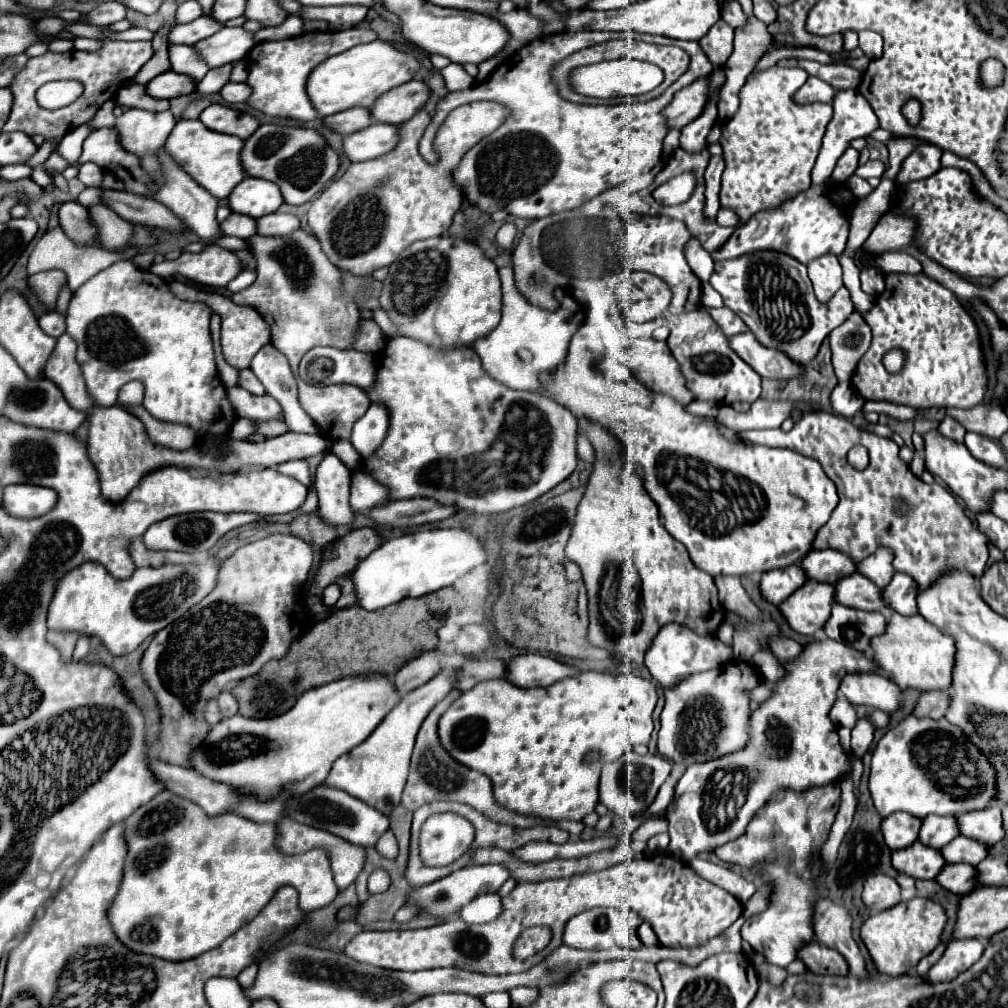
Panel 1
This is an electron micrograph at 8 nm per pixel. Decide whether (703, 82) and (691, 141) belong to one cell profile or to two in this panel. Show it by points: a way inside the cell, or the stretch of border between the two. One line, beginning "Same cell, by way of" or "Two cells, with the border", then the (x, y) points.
Two cells, with the border (681, 128), (684, 128), (702, 114), (710, 93)

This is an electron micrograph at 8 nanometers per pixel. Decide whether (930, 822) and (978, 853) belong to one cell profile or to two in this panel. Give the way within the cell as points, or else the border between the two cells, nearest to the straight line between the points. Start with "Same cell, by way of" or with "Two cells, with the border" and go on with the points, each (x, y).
Two cells, with the border (941, 850), (948, 843), (950, 843), (950, 841), (953, 841), (956, 837), (959, 837), (961, 834)

